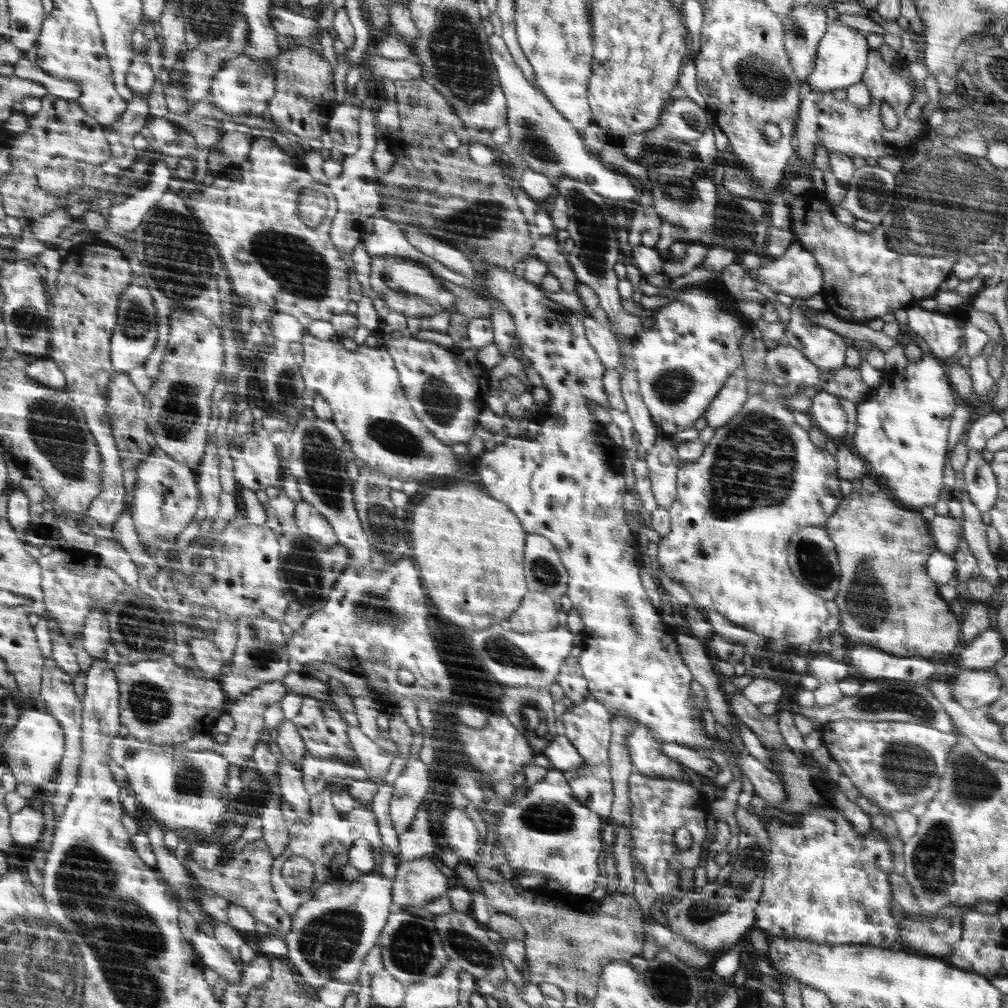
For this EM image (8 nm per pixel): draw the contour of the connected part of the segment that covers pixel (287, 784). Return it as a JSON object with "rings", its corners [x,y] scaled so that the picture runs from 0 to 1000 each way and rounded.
{"rings":[[[286,753],[278,756],[279,792],[287,796],[298,814],[305,816],[309,802],[307,799],[308,789],[300,777],[301,766],[295,759]]]}

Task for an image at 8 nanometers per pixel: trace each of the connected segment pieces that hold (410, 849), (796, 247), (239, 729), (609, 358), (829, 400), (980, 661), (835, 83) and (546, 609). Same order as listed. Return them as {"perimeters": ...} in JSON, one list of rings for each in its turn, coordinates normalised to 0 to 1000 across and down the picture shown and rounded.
{"perimeters":[[[[422,792],[416,800],[408,820],[404,825],[396,828],[395,857],[422,851],[424,846],[427,847],[434,842],[430,822],[425,813],[426,800],[426,795]]],[[[788,239],[772,256],[764,256],[752,267],[743,268],[749,282],[757,280],[770,291],[797,297],[813,292],[817,286],[817,270],[808,254],[793,240]]],[[[279,675],[261,679],[259,682],[252,683],[246,689],[240,690],[239,693],[230,695],[226,702],[225,708],[232,714],[232,723],[222,732],[221,737],[215,743],[217,747],[228,756],[228,758],[236,758],[239,765],[245,761],[249,761],[248,751],[251,749],[254,737],[258,735],[258,728],[262,724],[263,716],[261,706],[266,699],[278,696],[280,691],[286,688]]],[[[583,313],[580,314],[580,324],[584,340],[588,342],[592,352],[596,354],[596,360],[600,362],[602,367],[611,366],[616,357],[616,350],[610,331],[603,323],[595,321]]],[[[813,388],[806,395],[806,403],[800,416],[808,418],[828,439],[839,437],[837,431],[839,431],[841,417],[837,405],[833,403],[831,395],[826,390]]],[[[987,623],[970,630],[964,638],[958,638],[949,647],[948,662],[952,667],[983,664],[998,651],[997,639]]],[[[832,20],[822,23],[817,37],[812,44],[807,70],[798,81],[800,89],[826,90],[830,87],[841,87],[853,81],[855,73],[859,69],[859,57],[861,50],[863,50],[861,44],[859,44],[859,38],[855,38],[857,35],[851,33],[849,28],[845,28]]],[[[526,586],[518,595],[518,603],[513,603],[514,611],[504,615],[506,623],[512,627],[542,627],[548,625],[552,615],[552,601],[542,588]]]]}

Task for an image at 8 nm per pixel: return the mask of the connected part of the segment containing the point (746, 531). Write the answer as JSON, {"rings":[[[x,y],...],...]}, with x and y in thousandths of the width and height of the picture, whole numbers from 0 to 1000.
{"rings":[[[754,391],[742,393],[740,400],[736,406],[724,417],[719,423],[709,427],[708,435],[704,437],[700,444],[696,448],[694,454],[689,458],[682,458],[676,460],[672,468],[672,493],[671,496],[664,502],[664,516],[666,525],[662,531],[656,533],[653,541],[652,554],[654,560],[668,576],[675,578],[685,587],[688,595],[688,600],[691,600],[694,605],[698,603],[708,603],[718,613],[732,621],[740,622],[746,627],[754,631],[760,631],[764,634],[781,635],[787,640],[807,639],[812,631],[812,623],[819,617],[821,613],[821,603],[817,593],[813,592],[811,588],[804,587],[803,584],[795,578],[787,570],[786,564],[782,559],[782,544],[786,532],[790,531],[798,523],[819,523],[821,514],[827,511],[829,503],[833,500],[833,480],[829,474],[829,456],[821,450],[819,444],[813,446],[808,442],[808,439],[802,437],[800,427],[794,425],[788,419],[786,407],[780,405],[780,397],[772,395],[769,399],[760,399]]]}

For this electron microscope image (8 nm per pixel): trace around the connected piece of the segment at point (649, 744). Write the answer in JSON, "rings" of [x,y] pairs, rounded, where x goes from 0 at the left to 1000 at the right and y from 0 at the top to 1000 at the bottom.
{"rings":[[[634,717],[621,736],[629,766],[645,772],[668,772],[687,778],[683,768],[677,765],[677,758],[656,744],[657,735],[641,719]]]}

